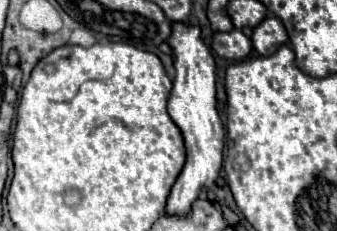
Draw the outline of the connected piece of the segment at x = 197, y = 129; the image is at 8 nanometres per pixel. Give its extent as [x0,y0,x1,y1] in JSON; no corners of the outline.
[166,22,224,214]

